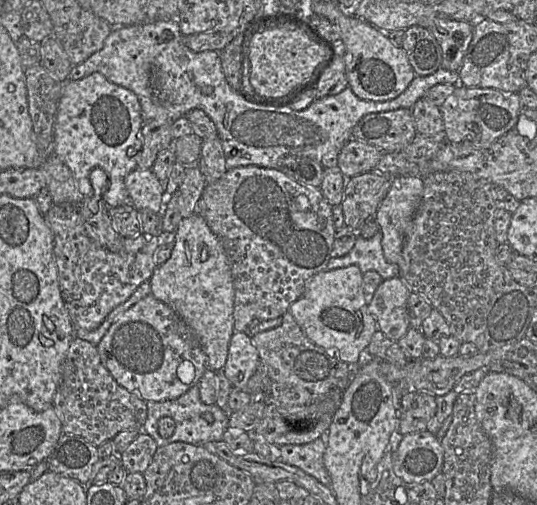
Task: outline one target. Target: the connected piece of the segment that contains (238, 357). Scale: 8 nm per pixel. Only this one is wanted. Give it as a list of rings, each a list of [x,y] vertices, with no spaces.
[[[235,331],[230,339],[228,356],[222,369],[233,387],[247,390],[249,379],[261,363],[257,348],[245,332]]]

